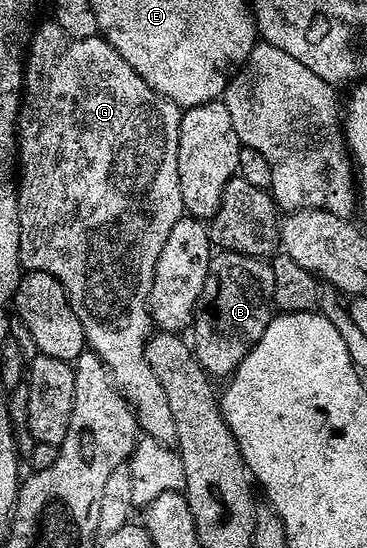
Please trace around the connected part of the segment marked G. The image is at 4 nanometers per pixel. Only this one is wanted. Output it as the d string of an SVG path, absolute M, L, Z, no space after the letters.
M46 21L39 28L36 26L30 32L27 50L25 52L25 66L23 68L23 94L19 104L19 122L17 124L17 190L19 192L19 266L27 271L44 271L53 277L57 277L57 281L65 289L69 305L73 309L73 313L77 313L77 321L81 321L81 329L86 346L94 351L95 356L107 366L107 372L111 375L111 382L119 388L122 396L126 399L127 404L135 411L135 420L139 423L139 430L144 436L158 443L174 444L177 437L177 425L173 425L173 412L169 410L169 401L165 398L165 389L161 389L161 381L157 381L157 377L153 374L153 369L149 369L149 361L145 361L145 345L147 338L153 333L153 324L151 314L147 308L147 298L149 297L149 289L153 285L153 269L157 265L157 257L161 257L161 245L165 245L165 237L169 237L169 229L173 229L173 225L177 225L177 221L183 218L185 212L183 210L183 202L181 201L181 181L177 173L177 145L179 144L179 117L181 108L173 101L169 101L161 93L157 93L149 85L145 85L145 81L141 81L141 77L137 73L137 69L133 69L133 65L129 65L129 61L125 61L125 57L121 57L121 53L117 53L117 49L113 49L113 45L109 45L106 39L99 35L93 37L85 37L78 39L77 37L69 37L69 33L65 33L65 29L61 29L61 25L57 25L53 21Z

